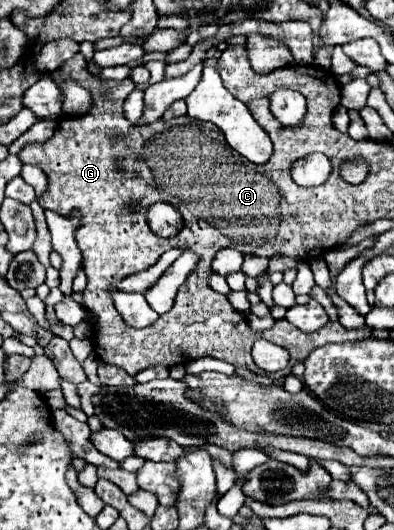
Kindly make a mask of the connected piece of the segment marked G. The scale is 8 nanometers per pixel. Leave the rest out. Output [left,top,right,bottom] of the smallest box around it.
[19,52,371,382]

